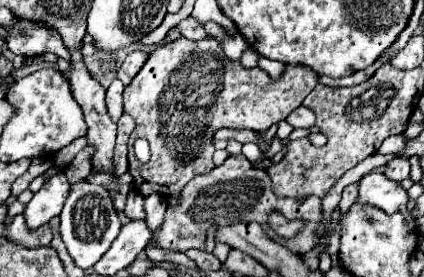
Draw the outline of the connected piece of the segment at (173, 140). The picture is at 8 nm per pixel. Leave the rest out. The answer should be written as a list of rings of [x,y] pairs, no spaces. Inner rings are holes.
[[[209,34],[199,41],[189,41],[185,37],[179,37],[177,41],[157,47],[155,51],[149,53],[149,59],[145,61],[143,69],[123,91],[123,111],[135,119],[135,129],[129,137],[129,173],[133,175],[135,189],[143,197],[151,193],[161,193],[169,199],[169,203],[175,201],[175,197],[179,195],[179,191],[187,181],[215,167],[211,161],[215,151],[211,133],[215,129],[229,127],[229,129],[265,131],[273,123],[287,119],[287,115],[303,103],[303,99],[313,91],[317,83],[319,75],[313,69],[307,69],[305,65],[285,65],[283,77],[279,79],[267,77],[267,73],[263,73],[259,67],[243,69],[241,63],[233,63],[225,57],[219,41]],[[137,137],[143,137],[151,143],[149,163],[139,163],[133,153],[133,143]]]

